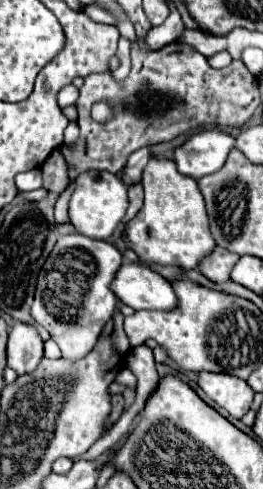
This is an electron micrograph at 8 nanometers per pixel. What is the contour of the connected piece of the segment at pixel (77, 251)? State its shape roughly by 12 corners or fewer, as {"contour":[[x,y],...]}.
{"contour":[[58,238],[30,314],[64,360],[94,348],[118,298],[122,254]]}

